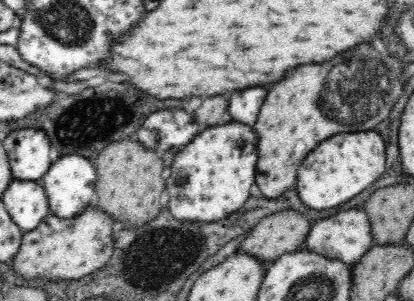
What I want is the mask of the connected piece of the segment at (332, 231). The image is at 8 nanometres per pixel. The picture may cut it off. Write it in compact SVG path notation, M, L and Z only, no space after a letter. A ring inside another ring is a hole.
M344 210L336 216L320 220L312 224L304 248L317 252L326 258L336 258L344 264L355 264L374 245L371 233L372 227L364 210Z

